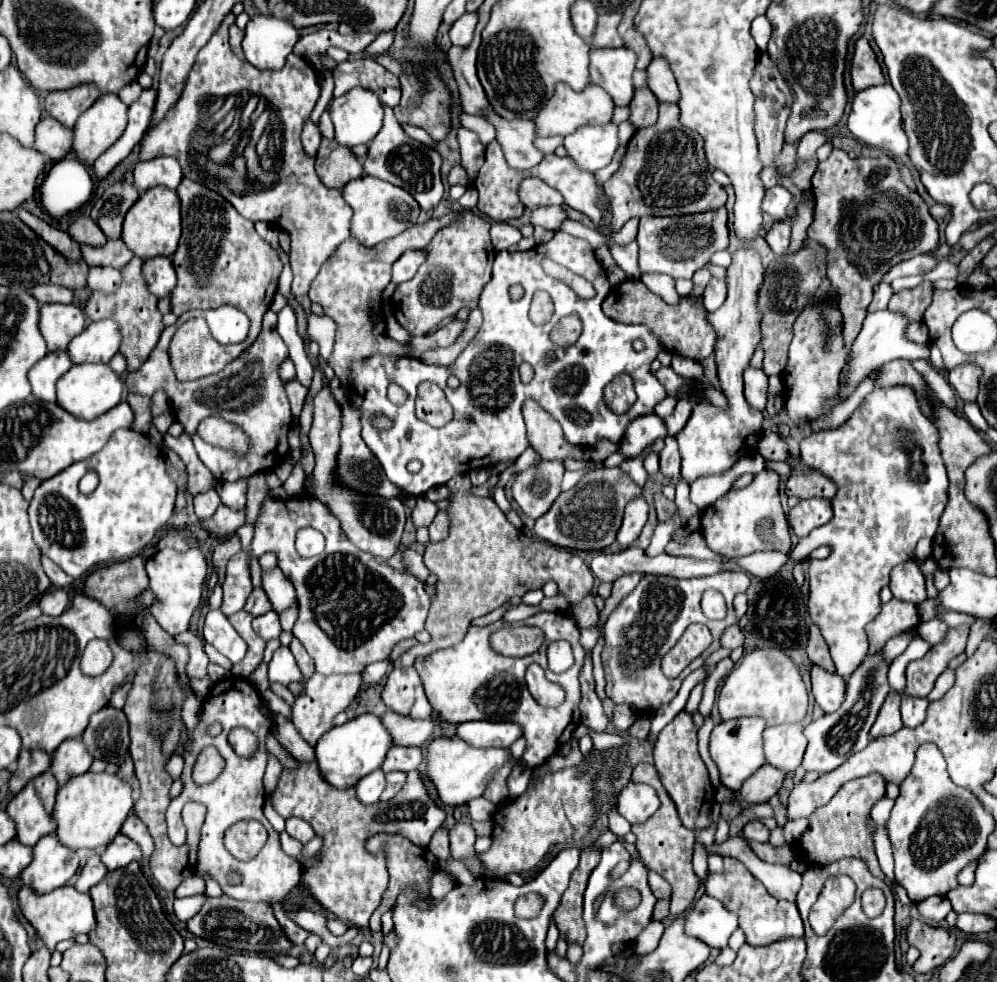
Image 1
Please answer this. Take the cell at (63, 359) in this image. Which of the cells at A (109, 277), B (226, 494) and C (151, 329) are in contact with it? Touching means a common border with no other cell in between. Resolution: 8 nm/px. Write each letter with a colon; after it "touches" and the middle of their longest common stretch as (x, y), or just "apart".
A: apart
B: apart
C: apart

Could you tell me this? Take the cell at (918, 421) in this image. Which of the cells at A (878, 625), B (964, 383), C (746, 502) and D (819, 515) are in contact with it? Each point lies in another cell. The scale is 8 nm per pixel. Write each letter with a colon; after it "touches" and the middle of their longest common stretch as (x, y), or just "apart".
A: touches (867, 625)
B: apart
C: touches (751, 553)
D: touches (822, 524)

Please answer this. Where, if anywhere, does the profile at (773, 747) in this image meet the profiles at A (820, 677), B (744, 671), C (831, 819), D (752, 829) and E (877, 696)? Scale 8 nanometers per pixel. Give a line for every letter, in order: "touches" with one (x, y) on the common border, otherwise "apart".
A: apart
B: touches (784, 722)
C: apart
D: apart
E: touches (806, 746)

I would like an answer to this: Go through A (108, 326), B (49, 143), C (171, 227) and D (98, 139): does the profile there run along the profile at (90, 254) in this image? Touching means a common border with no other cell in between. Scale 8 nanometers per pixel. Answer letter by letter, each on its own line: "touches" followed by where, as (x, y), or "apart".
A: apart
B: apart
C: touches (127, 246)
D: apart

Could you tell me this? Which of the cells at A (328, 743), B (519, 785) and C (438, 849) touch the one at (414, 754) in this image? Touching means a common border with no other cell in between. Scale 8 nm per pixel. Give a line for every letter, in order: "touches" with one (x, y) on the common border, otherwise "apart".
A: touches (385, 756)
B: apart
C: apart

